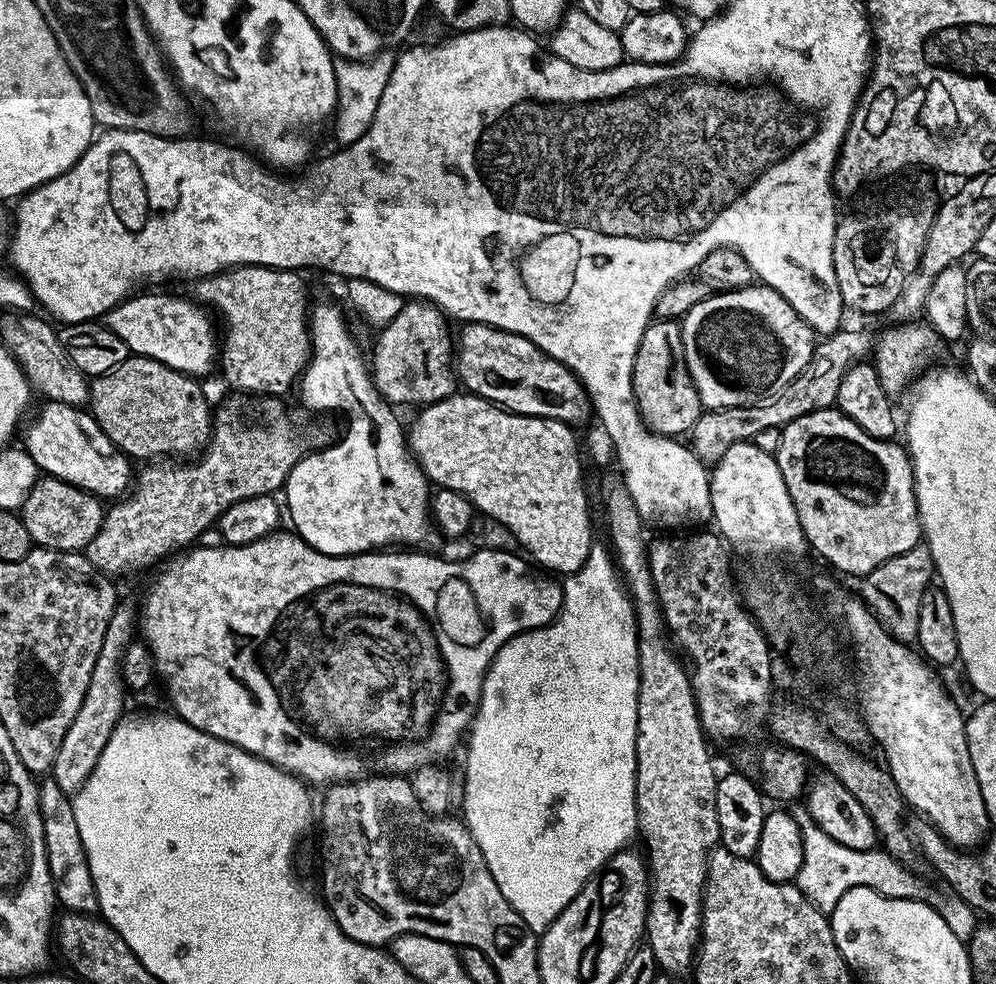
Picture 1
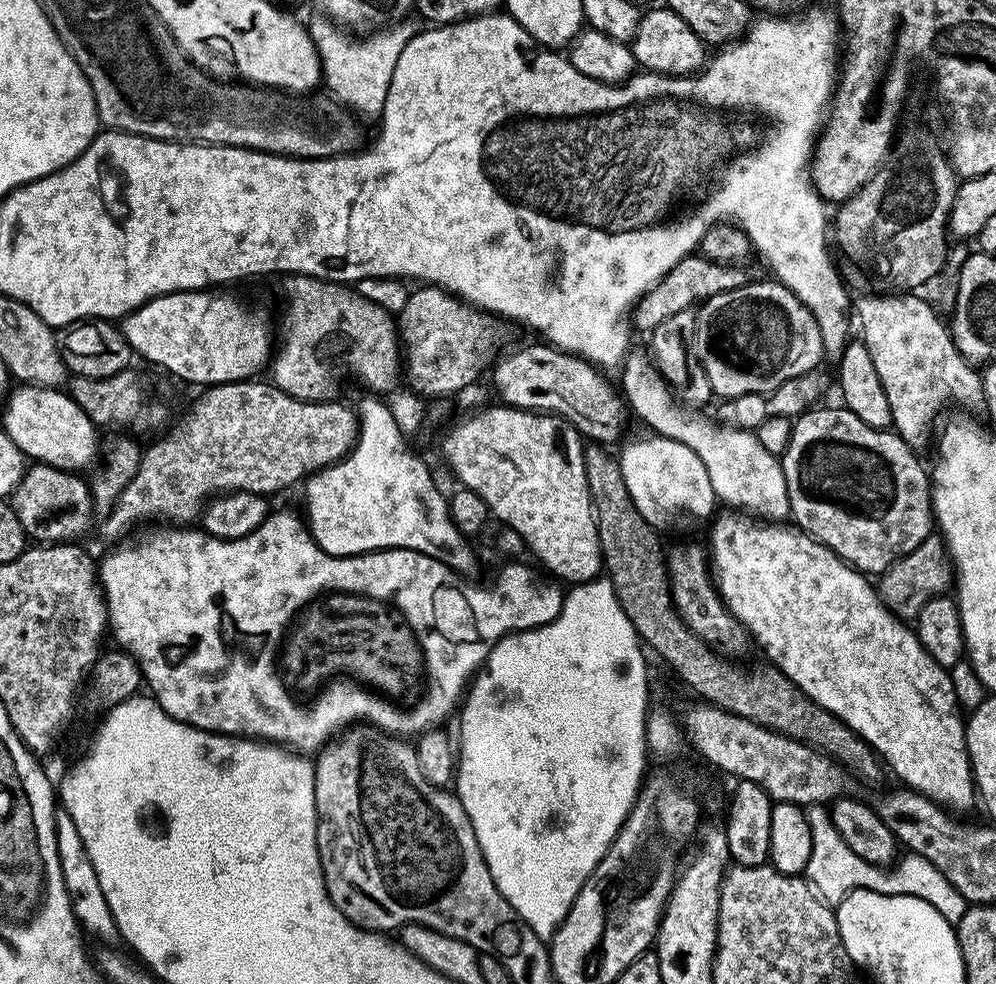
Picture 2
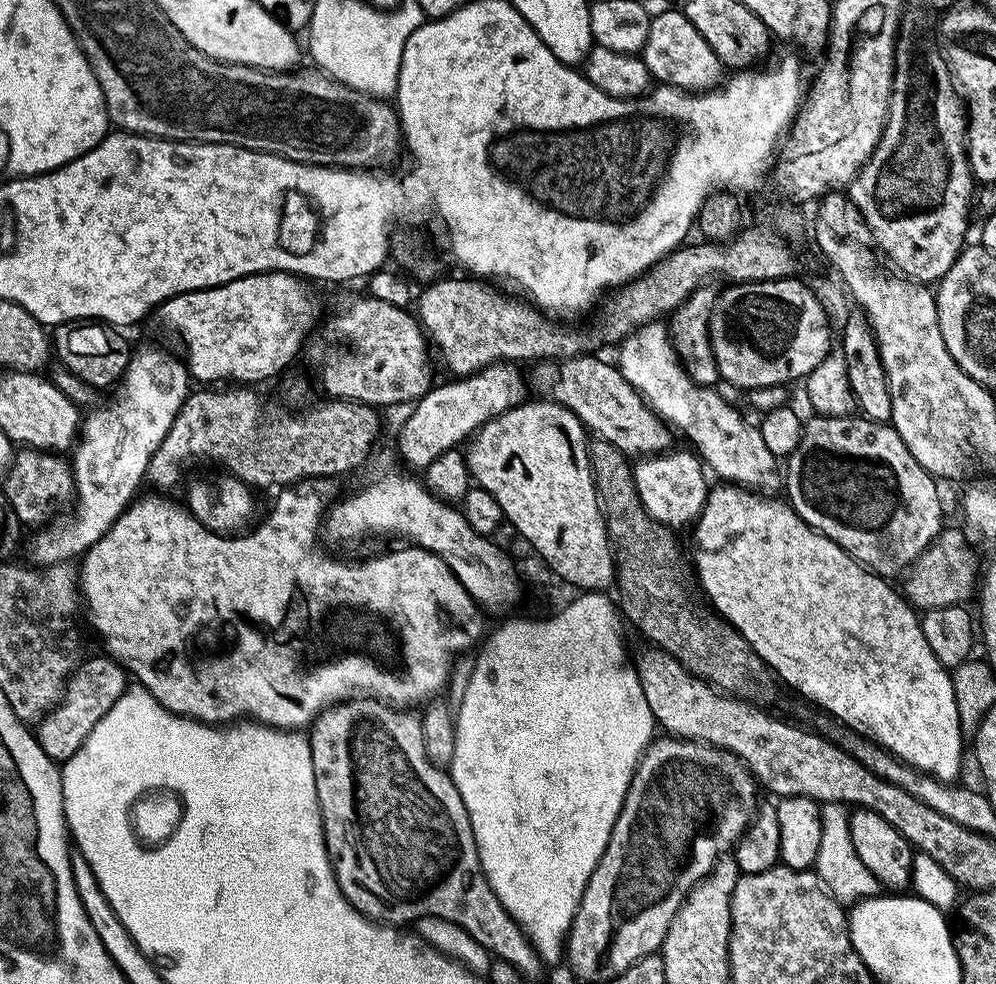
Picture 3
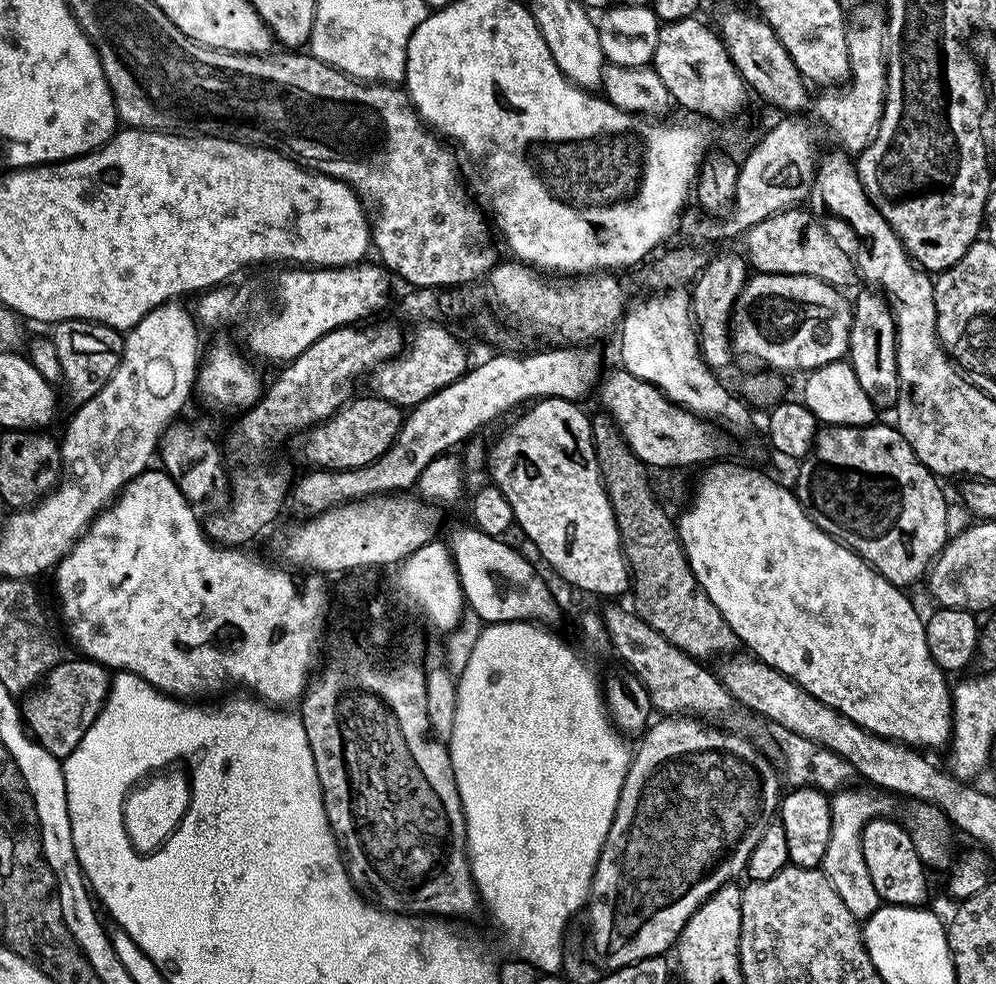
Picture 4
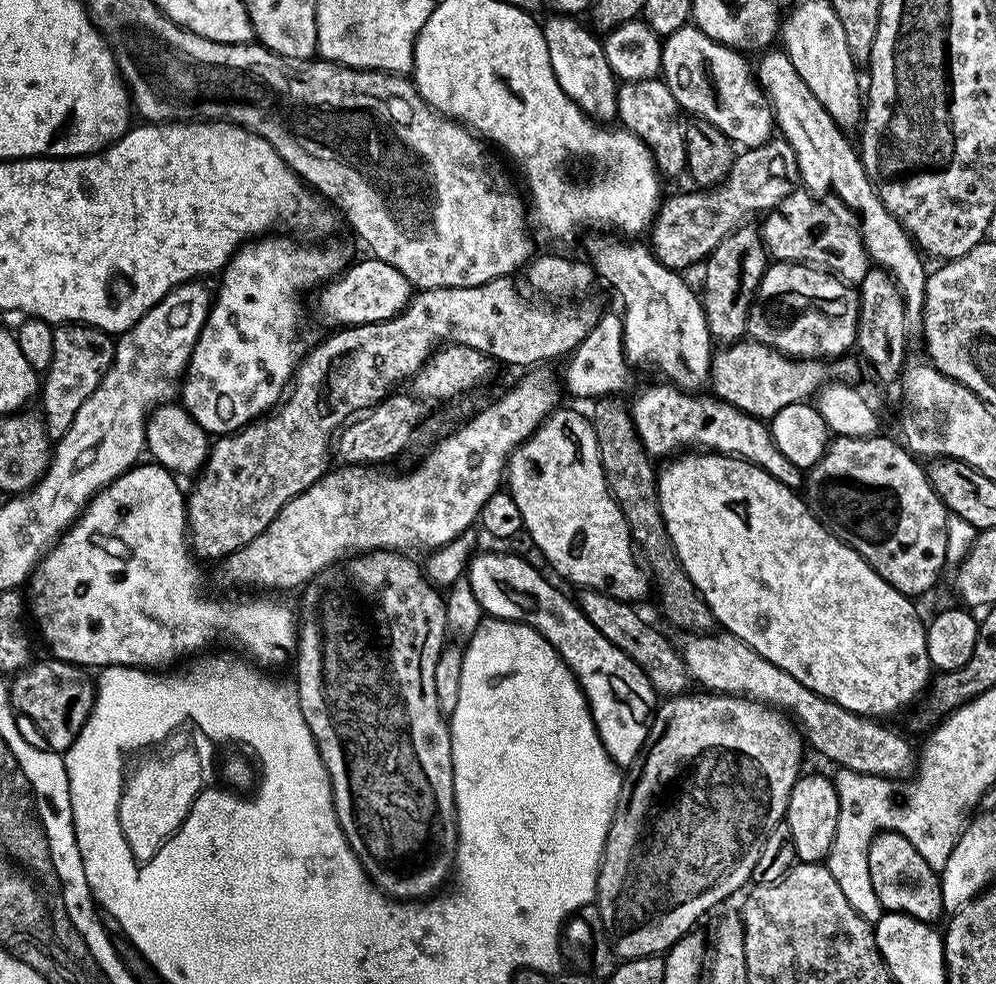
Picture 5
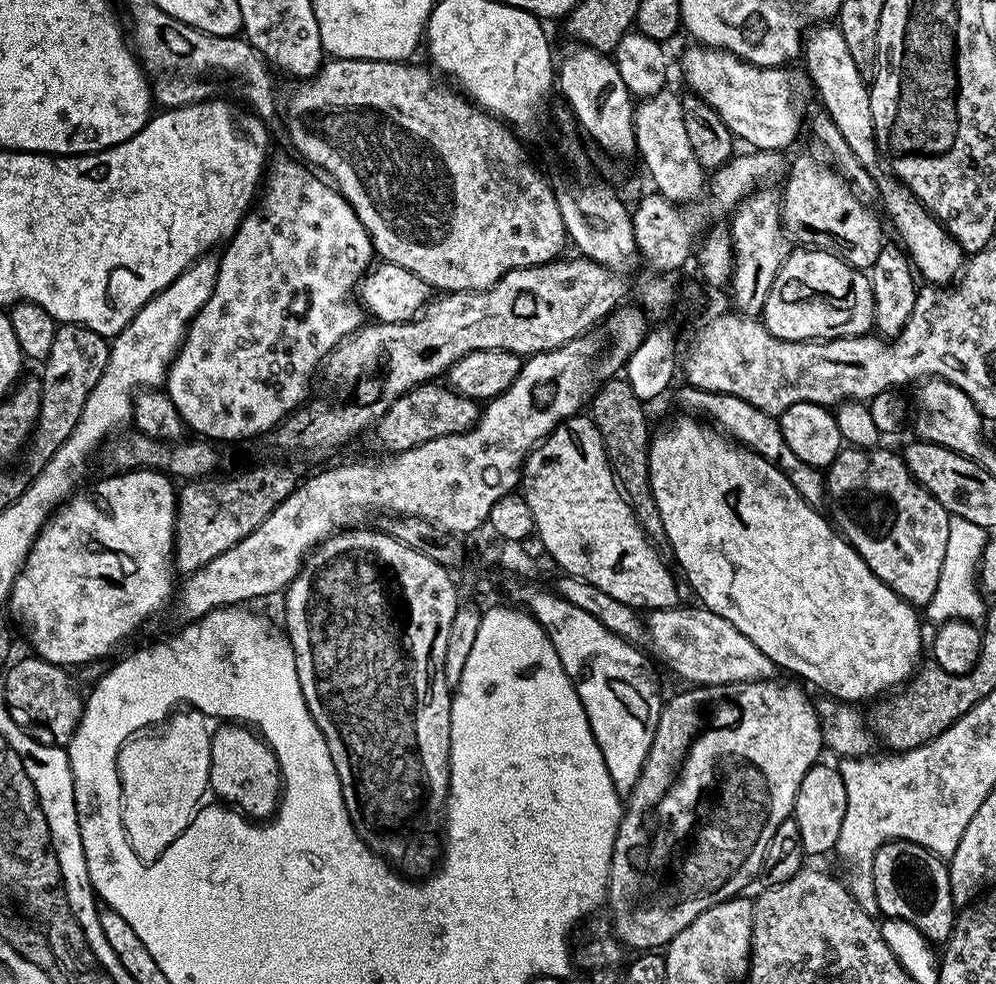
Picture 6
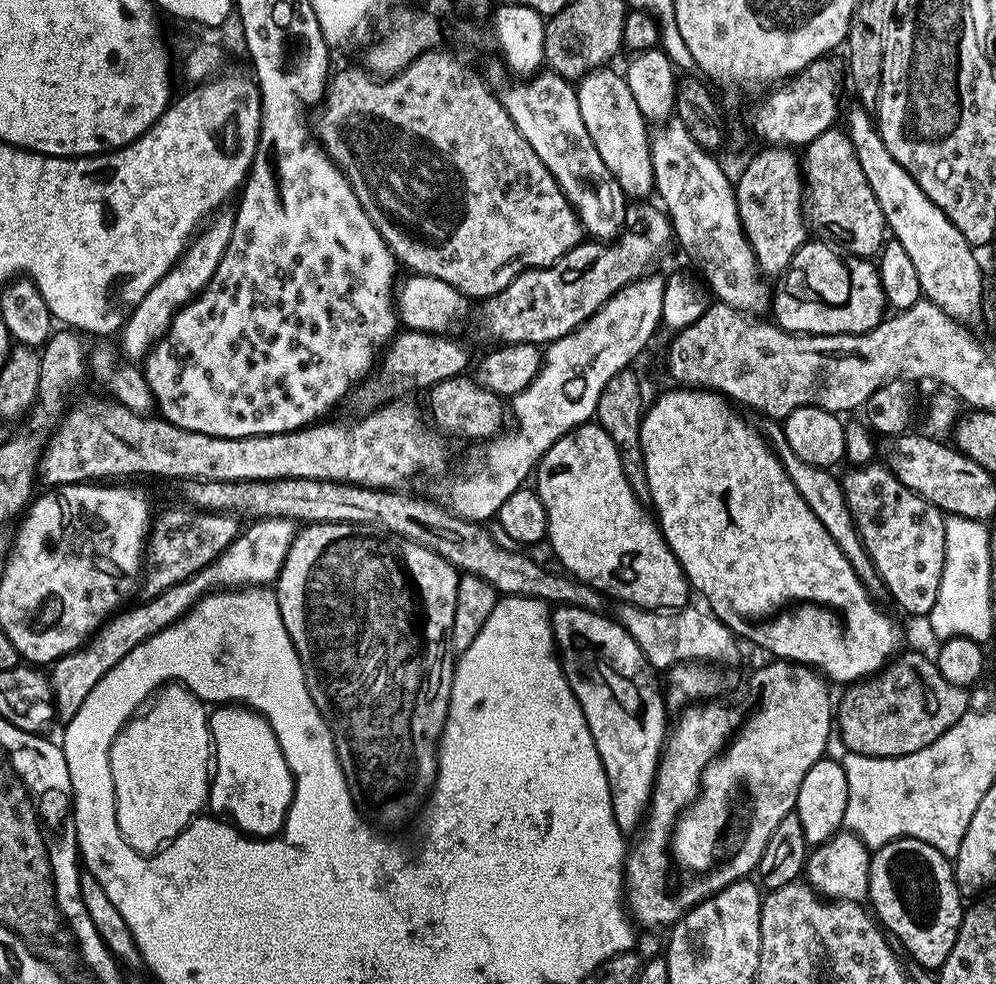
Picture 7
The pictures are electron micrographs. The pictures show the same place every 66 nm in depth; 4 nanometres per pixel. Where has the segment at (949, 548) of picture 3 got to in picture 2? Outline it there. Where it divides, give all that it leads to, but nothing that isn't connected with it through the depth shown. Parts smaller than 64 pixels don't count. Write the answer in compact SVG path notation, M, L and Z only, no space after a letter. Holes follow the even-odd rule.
M939 535L928 536L910 554L906 554L901 560L895 560L885 570L878 580L878 591L884 604L895 616L908 622L915 618L935 596L945 595L953 587L954 569L945 548L943 539Z

